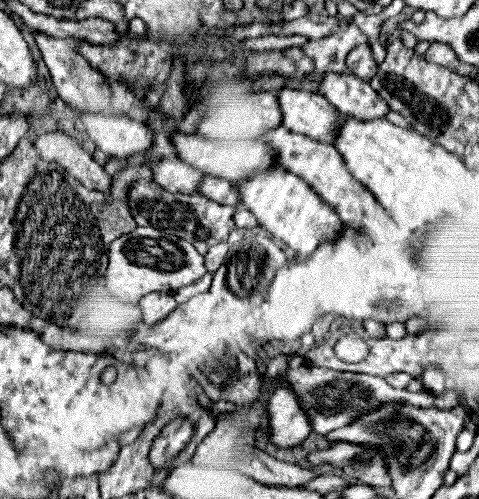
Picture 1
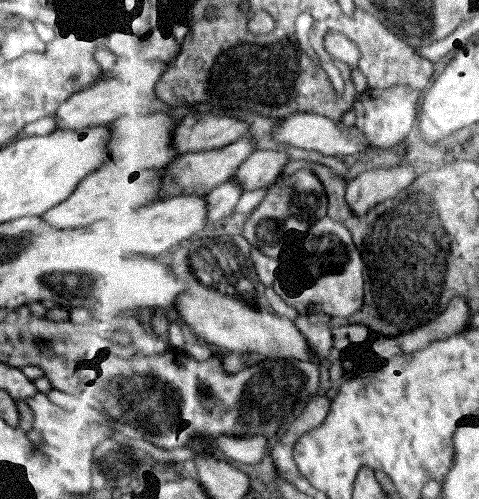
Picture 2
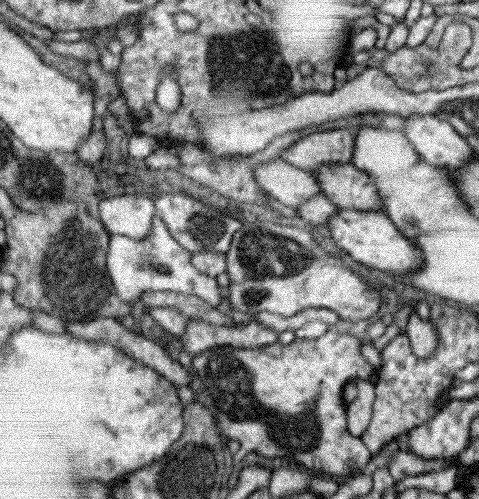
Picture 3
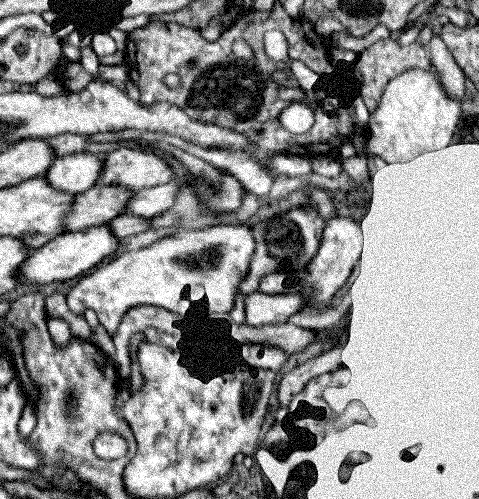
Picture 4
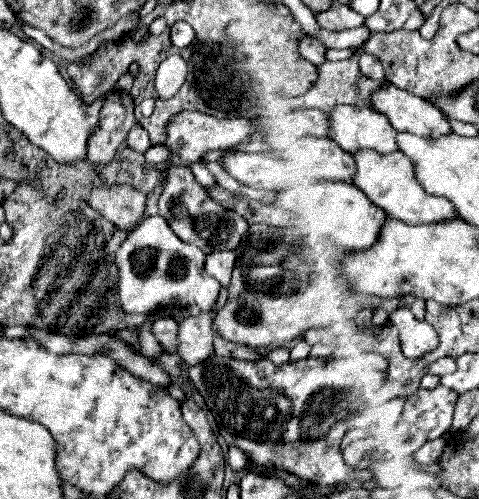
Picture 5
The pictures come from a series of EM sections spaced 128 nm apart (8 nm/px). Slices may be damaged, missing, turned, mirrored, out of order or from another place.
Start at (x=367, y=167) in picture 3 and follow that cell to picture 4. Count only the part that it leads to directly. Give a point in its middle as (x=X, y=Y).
(x=73, y=174)

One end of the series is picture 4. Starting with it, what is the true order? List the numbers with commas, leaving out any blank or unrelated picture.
4, 3, 5, 2, 1

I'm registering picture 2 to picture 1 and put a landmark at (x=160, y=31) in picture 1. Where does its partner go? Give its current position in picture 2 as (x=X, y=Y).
(x=315, y=32)

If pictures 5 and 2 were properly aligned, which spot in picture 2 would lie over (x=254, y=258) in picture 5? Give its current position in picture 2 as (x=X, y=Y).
(x=236, y=262)

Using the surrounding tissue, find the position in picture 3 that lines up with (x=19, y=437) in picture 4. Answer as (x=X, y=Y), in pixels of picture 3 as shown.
(x=460, y=422)

